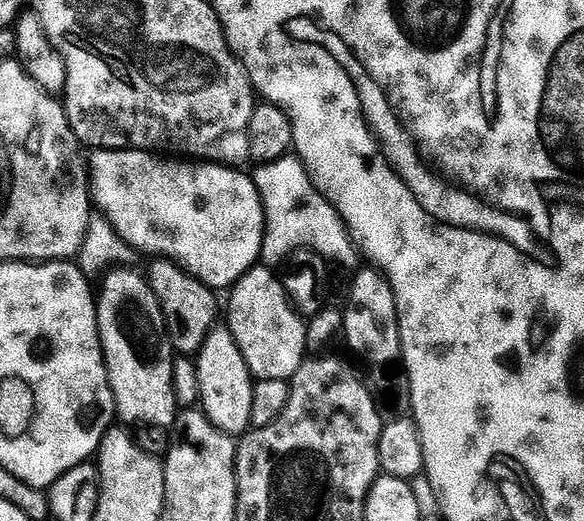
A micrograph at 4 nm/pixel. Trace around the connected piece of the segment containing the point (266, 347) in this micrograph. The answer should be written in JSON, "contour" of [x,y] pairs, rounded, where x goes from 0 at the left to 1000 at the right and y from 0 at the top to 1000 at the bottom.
{"contour":[[[450,505],[430,511],[430,518],[394,557],[396,572],[389,585],[385,578],[385,624],[394,631],[406,666],[413,666],[413,681],[420,681],[420,697],[432,724],[447,731],[481,727],[497,733],[509,704],[519,701],[529,678],[526,626],[498,583],[479,526],[473,518],[471,524],[455,516]]]}

